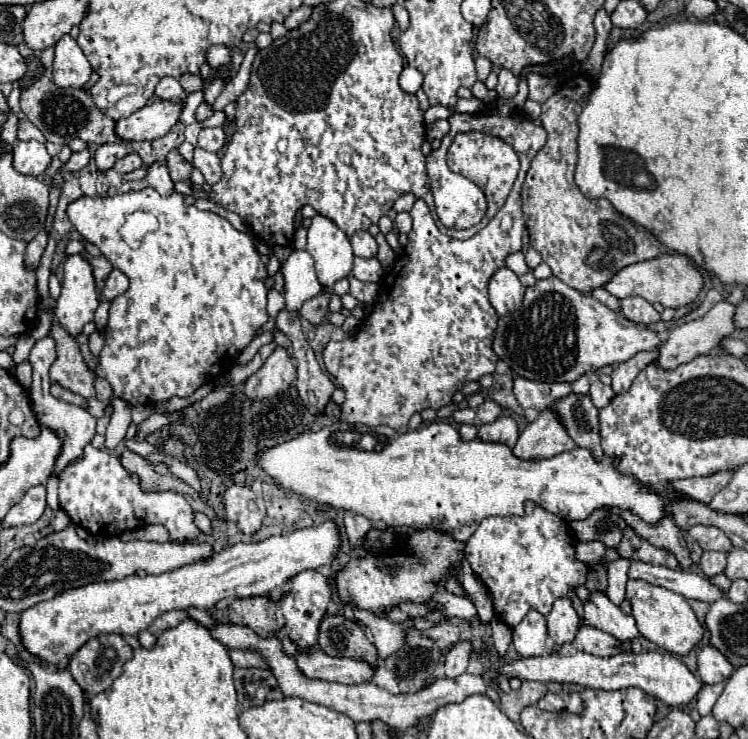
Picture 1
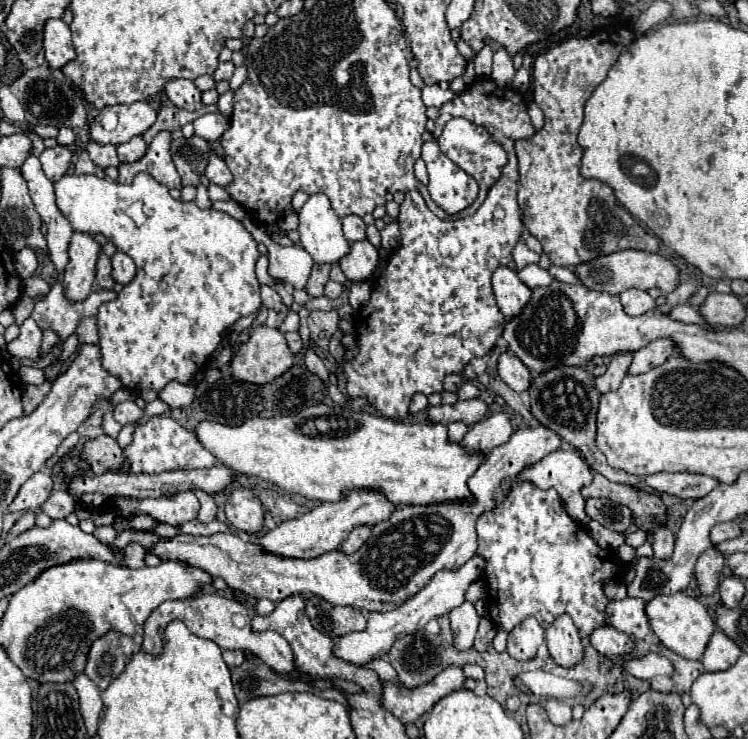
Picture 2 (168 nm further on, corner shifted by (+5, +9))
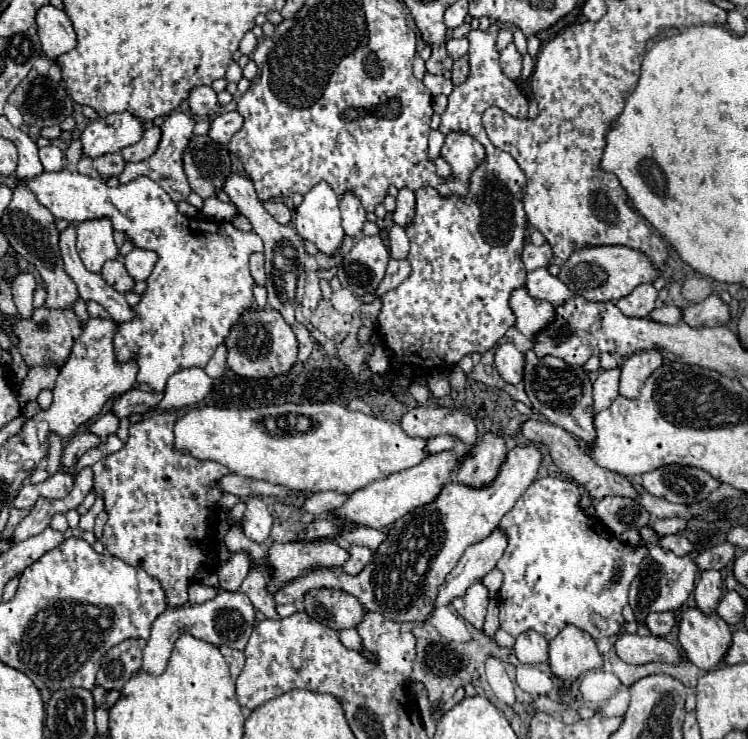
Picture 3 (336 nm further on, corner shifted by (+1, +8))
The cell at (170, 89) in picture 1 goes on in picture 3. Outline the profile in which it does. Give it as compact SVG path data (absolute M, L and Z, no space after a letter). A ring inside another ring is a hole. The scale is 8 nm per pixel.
M198 86L190 92L190 98L188 98L188 106L190 106L190 112L194 116L208 116L208 118L214 118L216 112L218 112L218 98L216 98L216 92L210 88L210 86Z

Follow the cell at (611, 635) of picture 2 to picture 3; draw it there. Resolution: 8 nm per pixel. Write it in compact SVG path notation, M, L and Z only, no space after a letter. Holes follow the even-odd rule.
M622 634L616 640L614 648L626 664L648 664L648 662L680 664L682 660L686 660L674 644L656 636Z

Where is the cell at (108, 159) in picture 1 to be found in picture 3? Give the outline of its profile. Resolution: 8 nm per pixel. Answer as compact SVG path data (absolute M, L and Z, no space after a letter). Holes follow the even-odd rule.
M104 154L100 158L94 158L94 168L102 174L102 176L118 176L122 174L126 162L120 154Z

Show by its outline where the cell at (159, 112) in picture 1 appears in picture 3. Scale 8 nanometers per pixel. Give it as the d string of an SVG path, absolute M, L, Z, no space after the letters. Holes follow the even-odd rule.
M130 112L96 118L80 136L82 154L88 158L98 158L108 152L120 152L122 148L136 144L142 132L144 124Z

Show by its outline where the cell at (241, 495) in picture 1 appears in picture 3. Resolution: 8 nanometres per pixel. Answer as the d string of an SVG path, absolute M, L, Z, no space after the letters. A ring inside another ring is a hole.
M248 498L246 504L248 506L246 506L246 512L242 518L242 530L250 540L264 544L270 536L274 518L260 498Z

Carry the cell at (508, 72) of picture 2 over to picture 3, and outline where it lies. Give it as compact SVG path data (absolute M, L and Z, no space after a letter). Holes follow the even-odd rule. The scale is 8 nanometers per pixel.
M508 44L502 52L500 52L500 64L504 74L510 80L518 80L520 78L520 70L522 70L522 54L516 50L514 44Z

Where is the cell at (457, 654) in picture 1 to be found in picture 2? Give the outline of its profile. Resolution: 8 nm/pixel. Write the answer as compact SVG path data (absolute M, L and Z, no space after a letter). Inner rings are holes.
M464 601L460 607L450 611L450 627L452 627L452 635L454 635L454 649L460 649L460 651L472 649L472 641L476 637L478 623L480 623L480 617L478 617L474 605L468 601Z

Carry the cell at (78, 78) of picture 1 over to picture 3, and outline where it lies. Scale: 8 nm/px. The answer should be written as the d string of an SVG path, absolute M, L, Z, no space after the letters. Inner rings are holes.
M50 4L42 6L36 12L36 26L38 26L38 38L42 44L42 50L52 60L56 60L60 54L76 46L76 34L64 10L54 8Z

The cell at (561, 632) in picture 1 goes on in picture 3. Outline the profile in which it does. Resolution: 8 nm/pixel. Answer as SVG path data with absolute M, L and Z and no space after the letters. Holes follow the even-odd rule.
M566 626L550 642L550 670L562 680L562 694L570 692L572 682L594 668L602 666L602 654L596 648L594 638L578 626Z

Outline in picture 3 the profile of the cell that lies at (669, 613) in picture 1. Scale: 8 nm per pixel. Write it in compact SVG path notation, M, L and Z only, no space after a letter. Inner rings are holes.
M686 608L680 616L678 630L680 646L692 664L706 672L724 664L724 654L732 644L732 632L716 612L706 616L698 608Z

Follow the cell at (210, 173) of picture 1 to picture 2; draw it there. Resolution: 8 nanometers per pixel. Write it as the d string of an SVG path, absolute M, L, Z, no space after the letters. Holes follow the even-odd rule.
M210 149L210 157L208 157L208 165L206 165L206 177L216 183L216 185L228 185L232 181L232 173L228 171L224 159L220 159L212 149Z

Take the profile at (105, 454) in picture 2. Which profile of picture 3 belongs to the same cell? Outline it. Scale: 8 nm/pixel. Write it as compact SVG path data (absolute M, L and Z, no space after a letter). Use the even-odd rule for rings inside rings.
M78 432L78 434L74 434L74 436L68 440L66 448L62 450L62 456L60 456L62 466L66 466L66 468L72 466L72 464L76 462L76 458L80 458L86 450L96 448L100 442L102 442L102 440L100 440L98 436L94 436L94 434L90 434L90 432Z

